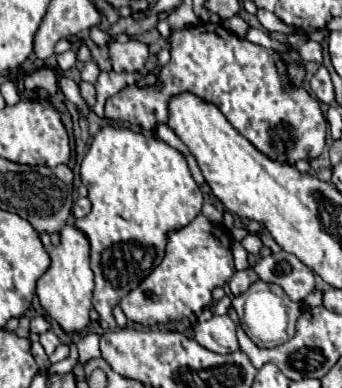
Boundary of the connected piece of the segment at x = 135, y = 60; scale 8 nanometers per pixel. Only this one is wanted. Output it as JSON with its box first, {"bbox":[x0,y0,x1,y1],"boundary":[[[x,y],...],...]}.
{"bbox":[109,39,149,73],"boundary":[[[129,39],[127,43],[109,43],[109,57],[115,71],[145,73],[145,63],[149,59],[149,47],[143,41]]]}

